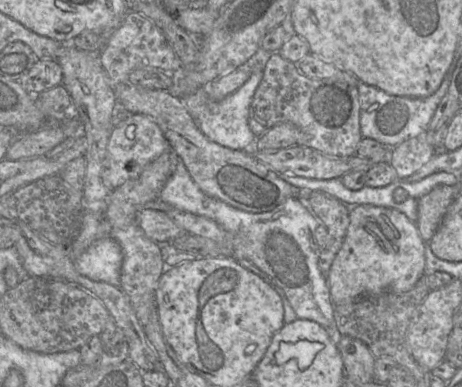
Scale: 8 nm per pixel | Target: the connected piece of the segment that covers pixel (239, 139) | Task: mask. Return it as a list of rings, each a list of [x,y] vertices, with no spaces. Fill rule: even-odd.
[[[259,50],[253,58],[248,61],[252,62],[252,72],[249,79],[241,88],[219,102],[211,100],[204,88],[200,88],[184,98],[179,98],[183,101],[188,113],[191,115],[199,130],[209,140],[229,149],[252,151],[257,137],[253,134],[248,124],[249,110],[255,91],[262,80],[268,55],[268,53]]]

